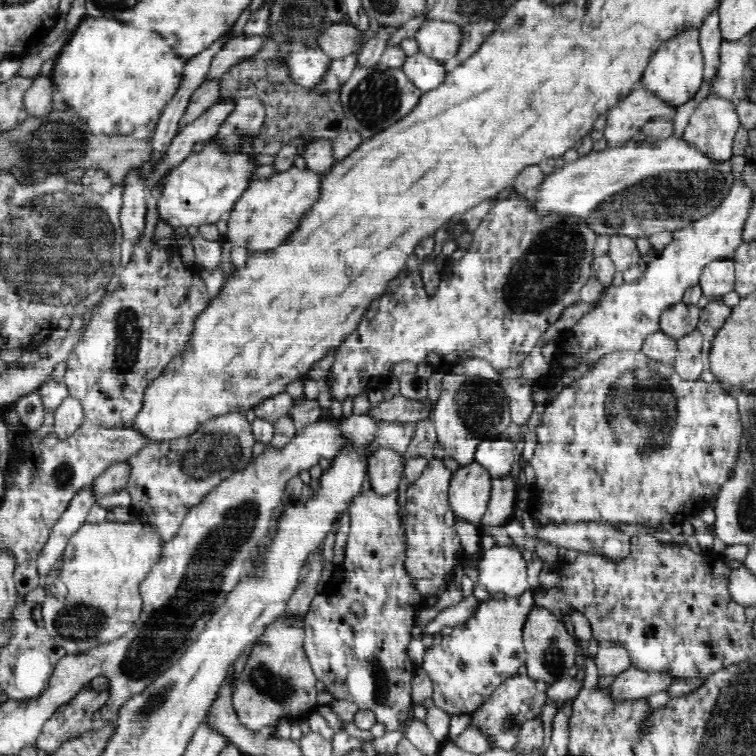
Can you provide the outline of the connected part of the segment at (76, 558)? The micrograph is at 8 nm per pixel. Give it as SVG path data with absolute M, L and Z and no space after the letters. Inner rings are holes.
M136 518L134 522L100 522L100 524L88 524L85 523L80 530L74 533L74 536L70 538L70 544L64 552L64 558L50 571L50 574L45 578L45 602L42 605L43 620L45 628L48 631L48 636L56 638L56 640L62 640L66 638L68 642L60 642L66 650L68 655L70 654L70 640L72 642L78 642L82 646L82 650L90 650L98 645L106 645L109 642L118 640L124 635L127 635L132 628L134 628L136 622L140 619L144 610L144 601L140 592L140 585L144 582L144 579L148 576L148 573L159 564L160 558L164 554L164 546L166 540L164 540L164 534L159 533L159 528L152 526L150 523L144 523L143 520Z

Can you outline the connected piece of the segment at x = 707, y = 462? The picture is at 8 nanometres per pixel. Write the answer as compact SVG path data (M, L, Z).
M616 351L601 357L594 368L585 369L583 376L559 392L557 399L549 400L543 419L537 426L537 445L530 460L536 476L532 485L532 499L529 510L532 520L537 520L543 528L548 525L581 521L606 521L618 523L650 525L682 525L691 515L696 515L707 507L719 494L721 485L729 478L730 464L738 452L738 436L742 431L740 408L736 399L720 387L718 383L703 380L684 379L673 364L654 361L637 351Z

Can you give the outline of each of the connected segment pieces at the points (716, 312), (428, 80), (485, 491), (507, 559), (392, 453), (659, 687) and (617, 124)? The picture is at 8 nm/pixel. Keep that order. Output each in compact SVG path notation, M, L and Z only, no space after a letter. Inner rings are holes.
M716 297L710 299L708 304L704 306L704 308L699 309L699 321L697 324L697 329L703 334L703 349L702 349L702 362L703 366L706 367L708 372L712 372L711 370L711 350L713 347L713 342L716 336L716 333L724 326L724 323L730 318L732 314L733 308L728 306L726 302L724 302L721 297Z
M420 51L407 56L402 66L406 77L412 81L420 90L426 92L432 90L445 78L445 68L436 60L425 56Z
M476 461L453 471L449 483L449 504L457 519L479 525L491 496L488 471Z
M495 544L481 553L478 586L490 593L520 596L528 588L528 562L517 548Z
M378 448L368 467L371 489L382 495L398 489L402 482L402 474L405 474L404 466L406 466L408 458L406 451Z
M632 665L618 674L613 682L619 698L648 698L658 692L669 692L677 676L671 670L644 670Z
M646 82L639 86L623 101L607 110L604 137L609 147L622 147L640 132L641 126L653 118L664 116L673 118L678 112L678 104L663 98L658 90L652 90Z

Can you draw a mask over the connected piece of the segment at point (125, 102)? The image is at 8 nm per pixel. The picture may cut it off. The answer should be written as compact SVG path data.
M86 16L76 31L71 34L54 60L54 68L49 75L52 91L60 92L68 110L76 113L84 121L87 130L95 136L128 135L135 128L146 126L160 118L182 75L185 62L169 52L167 43L156 38L152 32L130 30L128 24L116 20L96 20Z

